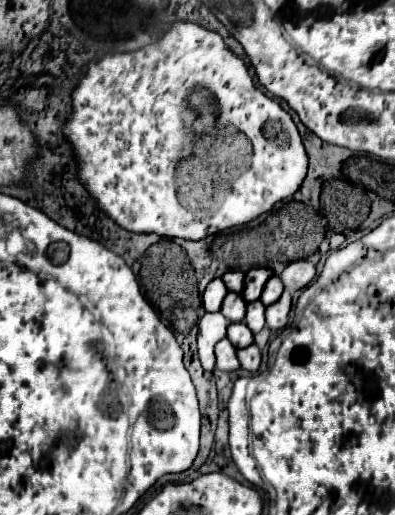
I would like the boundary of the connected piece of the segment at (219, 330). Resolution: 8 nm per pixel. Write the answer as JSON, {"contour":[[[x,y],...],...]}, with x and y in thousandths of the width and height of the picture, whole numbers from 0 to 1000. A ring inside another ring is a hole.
{"contour":[[[522,606],[511,617],[506,617],[506,645],[501,645],[501,691],[506,691],[506,703],[522,718],[537,718],[542,715],[542,672],[572,656],[572,637],[577,637],[577,621],[557,610],[557,606]]]}

